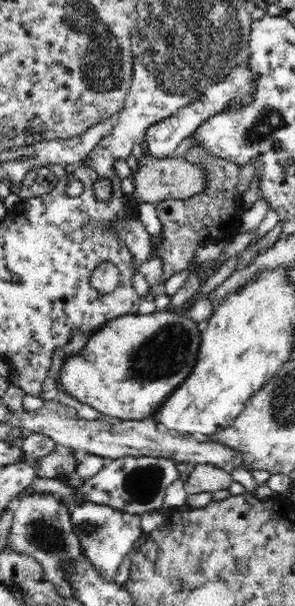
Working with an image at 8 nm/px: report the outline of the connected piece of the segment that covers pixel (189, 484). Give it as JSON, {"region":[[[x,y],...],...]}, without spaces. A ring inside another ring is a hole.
{"region":[[[201,463],[192,465],[192,472],[184,482],[184,488],[188,495],[213,493],[221,491],[221,489],[228,489],[232,482],[231,474],[225,472],[224,469]]]}

